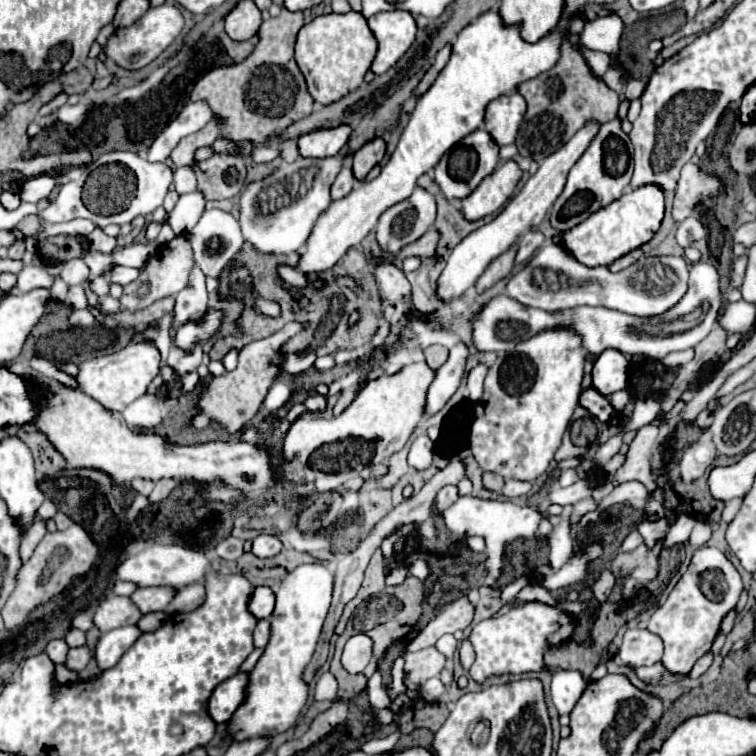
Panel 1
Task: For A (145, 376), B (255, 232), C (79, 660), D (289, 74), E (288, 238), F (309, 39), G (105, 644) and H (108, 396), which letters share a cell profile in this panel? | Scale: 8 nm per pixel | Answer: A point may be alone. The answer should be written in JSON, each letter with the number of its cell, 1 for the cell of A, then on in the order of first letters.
{"A":1,"B":2,"C":3,"D":4,"E":2,"F":5,"G":6,"H":1}

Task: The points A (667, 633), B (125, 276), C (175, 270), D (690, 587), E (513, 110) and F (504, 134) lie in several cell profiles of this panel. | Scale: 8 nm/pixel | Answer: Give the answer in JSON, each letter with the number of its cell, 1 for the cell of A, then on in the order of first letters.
{"A":1,"B":2,"C":3,"D":1,"E":4,"F":4}

